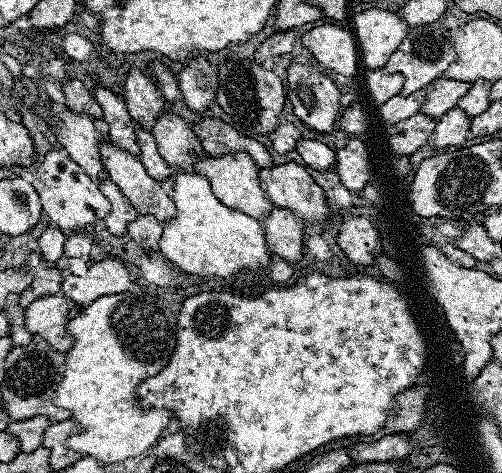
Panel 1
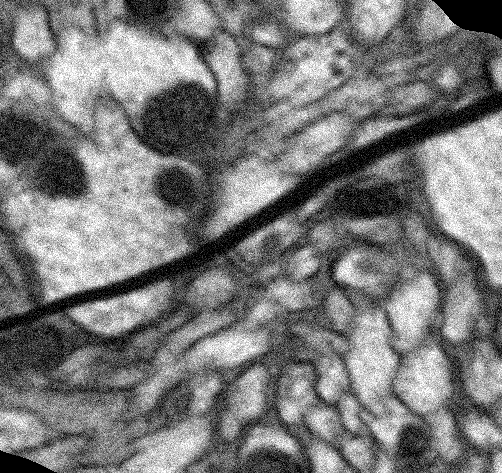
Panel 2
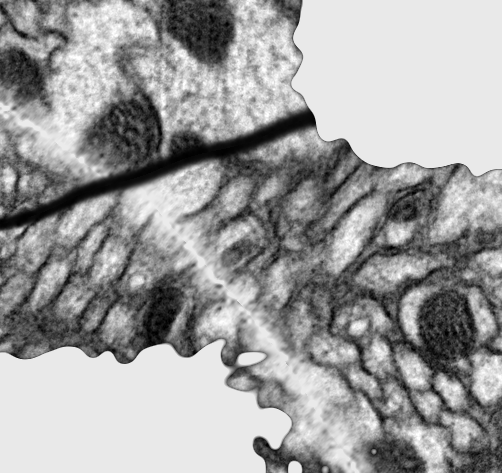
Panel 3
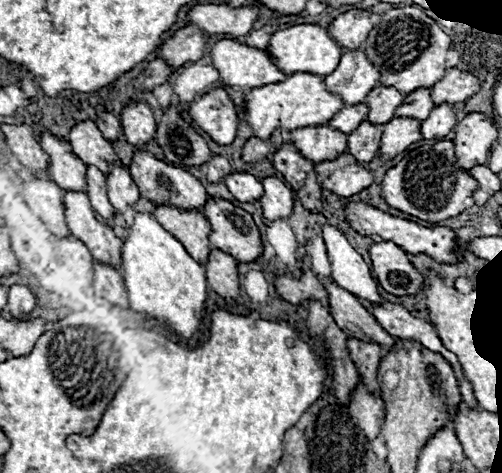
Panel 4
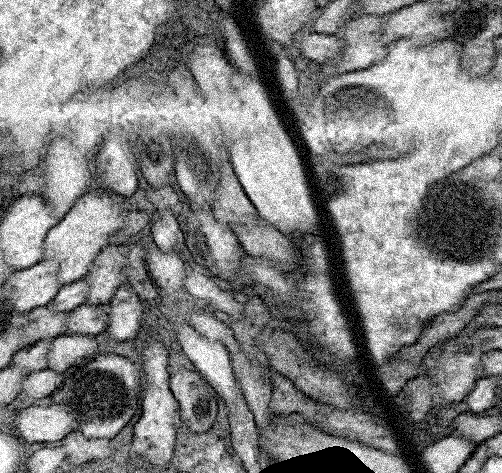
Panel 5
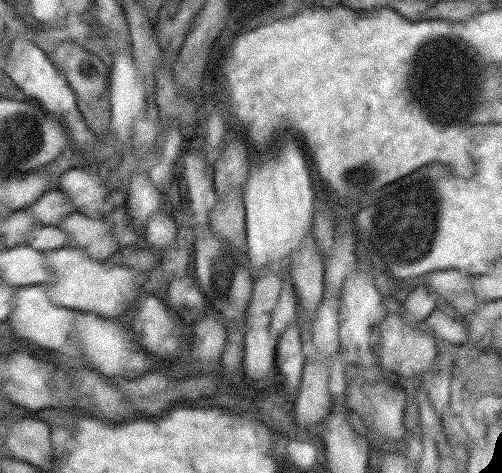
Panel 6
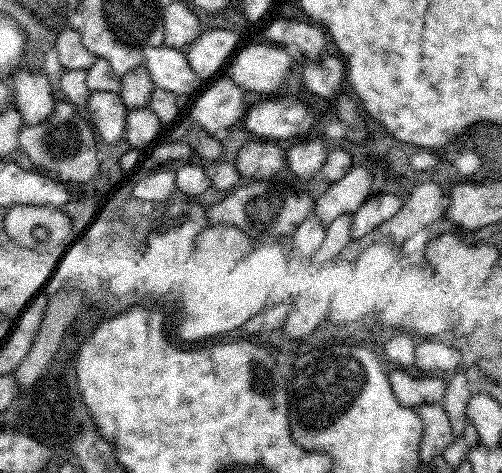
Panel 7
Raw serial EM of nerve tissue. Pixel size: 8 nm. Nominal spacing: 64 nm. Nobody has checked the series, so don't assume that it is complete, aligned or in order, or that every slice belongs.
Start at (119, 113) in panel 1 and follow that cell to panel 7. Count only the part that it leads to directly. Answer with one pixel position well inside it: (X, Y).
(377, 207)

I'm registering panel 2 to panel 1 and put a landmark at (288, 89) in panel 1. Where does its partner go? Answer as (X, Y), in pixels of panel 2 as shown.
(381, 249)

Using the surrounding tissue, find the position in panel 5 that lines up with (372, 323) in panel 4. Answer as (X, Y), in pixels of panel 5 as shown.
(250, 391)

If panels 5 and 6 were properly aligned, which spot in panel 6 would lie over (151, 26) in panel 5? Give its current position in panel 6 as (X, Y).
(235, 430)

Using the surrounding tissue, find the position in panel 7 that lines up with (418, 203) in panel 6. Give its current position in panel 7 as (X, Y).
(319, 402)

